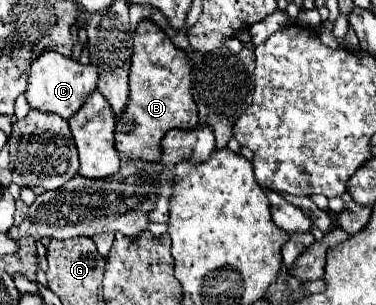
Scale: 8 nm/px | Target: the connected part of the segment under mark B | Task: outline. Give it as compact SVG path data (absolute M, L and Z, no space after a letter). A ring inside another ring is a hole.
M143 20L135 34L133 34L133 56L129 68L129 102L123 110L123 116L115 120L115 148L119 154L127 156L129 160L141 162L157 162L161 158L159 142L161 138L173 130L195 130L197 126L197 106L191 96L191 62L187 54L173 46L173 42L159 30L157 24L151 20Z

